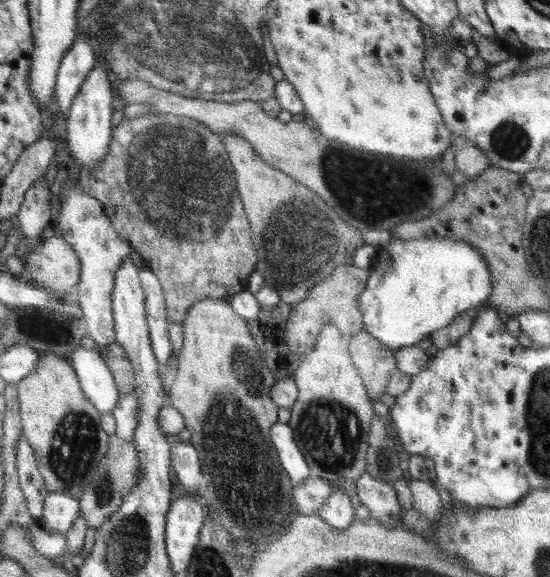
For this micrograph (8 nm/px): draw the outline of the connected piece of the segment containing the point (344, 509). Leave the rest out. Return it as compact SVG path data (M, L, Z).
M335 486L330 497L321 506L318 516L333 529L347 529L357 518L350 497Z

